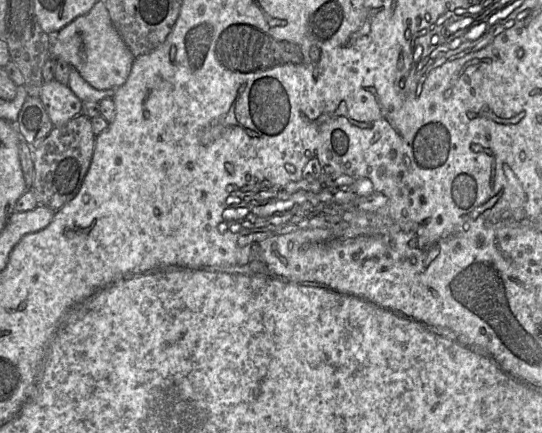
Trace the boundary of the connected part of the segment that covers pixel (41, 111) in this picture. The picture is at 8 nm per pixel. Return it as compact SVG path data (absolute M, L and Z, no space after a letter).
M30 96L19 112L16 126L20 136L30 146L36 146L54 127L40 98Z

